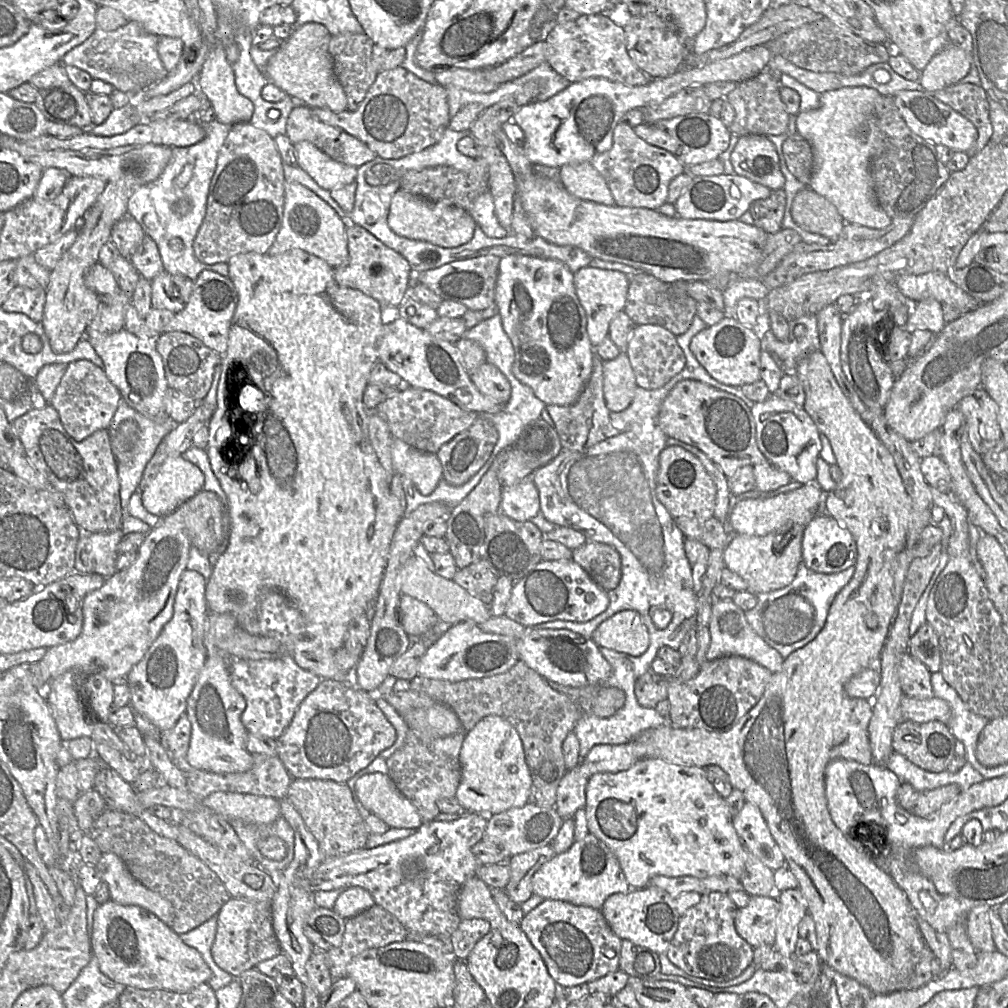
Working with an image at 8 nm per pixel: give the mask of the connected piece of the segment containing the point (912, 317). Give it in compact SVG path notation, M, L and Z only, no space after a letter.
M933 298L912 304L906 328L910 330L926 329L937 335L945 326L943 307Z

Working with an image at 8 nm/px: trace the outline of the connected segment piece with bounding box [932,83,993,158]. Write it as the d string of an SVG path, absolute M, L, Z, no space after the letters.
M957 83L932 94L974 124L978 137L967 154L971 158L979 153L987 145L993 133L985 90L971 83Z

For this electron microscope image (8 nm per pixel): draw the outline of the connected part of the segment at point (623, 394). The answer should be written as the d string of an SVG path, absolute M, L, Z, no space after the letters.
M626 352L603 363L603 393L610 412L627 409L634 399L636 388L635 373Z

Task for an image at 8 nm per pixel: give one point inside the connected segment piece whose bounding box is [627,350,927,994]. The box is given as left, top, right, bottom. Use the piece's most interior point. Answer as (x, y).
(776, 755)

